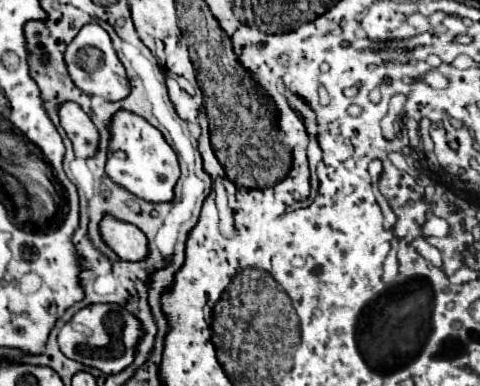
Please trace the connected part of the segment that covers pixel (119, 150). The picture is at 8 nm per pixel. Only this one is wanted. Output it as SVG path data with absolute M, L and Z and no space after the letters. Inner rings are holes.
M119 110L113 114L109 122L109 134L109 154L105 164L107 176L115 184L147 202L169 202L173 198L173 186L179 178L179 162L163 134L145 118L129 110Z

